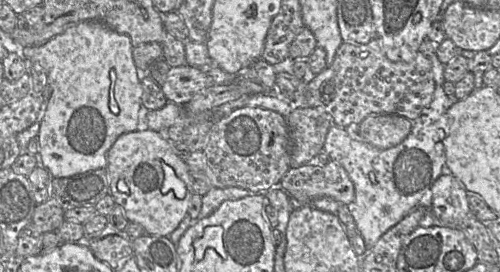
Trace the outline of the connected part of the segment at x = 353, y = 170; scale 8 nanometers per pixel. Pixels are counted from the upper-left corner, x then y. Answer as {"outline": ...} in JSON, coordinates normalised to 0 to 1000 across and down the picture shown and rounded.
{"outline":[[[872,195],[856,213],[870,294],[866,368],[854,401],[848,401],[830,441],[824,441],[822,485],[800,529],[784,544],[758,548],[712,500],[708,478],[672,460],[664,460],[652,493],[646,555],[658,570],[662,588],[690,621],[708,680],[710,732],[696,757],[714,846],[728,879],[734,923],[748,908],[766,860],[814,794],[840,746],[852,710],[862,710],[866,673],[882,640],[902,640],[892,607],[886,515],[896,500],[894,408],[914,368],[888,338],[888,235],[878,224]]]}

